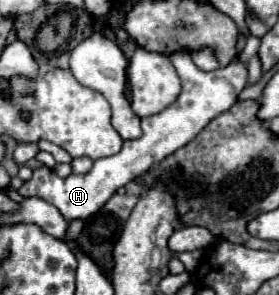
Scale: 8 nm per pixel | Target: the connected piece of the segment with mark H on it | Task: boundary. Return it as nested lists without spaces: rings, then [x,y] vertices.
[[[171,54],[171,62],[173,62],[179,78],[183,80],[183,90],[181,90],[179,98],[171,106],[167,106],[163,112],[141,120],[141,130],[143,130],[141,138],[125,140],[119,154],[97,160],[93,164],[91,172],[87,172],[87,174],[71,174],[67,178],[59,178],[47,166],[39,166],[33,170],[31,180],[23,182],[23,186],[19,188],[19,194],[21,196],[27,196],[27,194],[39,196],[39,198],[51,202],[63,214],[63,218],[67,222],[87,220],[89,216],[99,212],[105,206],[105,202],[121,186],[135,180],[139,174],[143,174],[143,170],[149,170],[155,162],[161,162],[163,158],[167,158],[167,154],[173,154],[179,146],[185,146],[187,142],[191,142],[191,138],[195,138],[195,134],[199,134],[199,130],[203,130],[203,126],[207,126],[207,122],[211,122],[211,118],[215,118],[215,114],[229,110],[237,102],[239,92],[247,84],[247,66],[245,64],[231,62],[229,66],[219,68],[215,72],[201,72],[193,64],[191,58],[173,58],[173,54]]]

